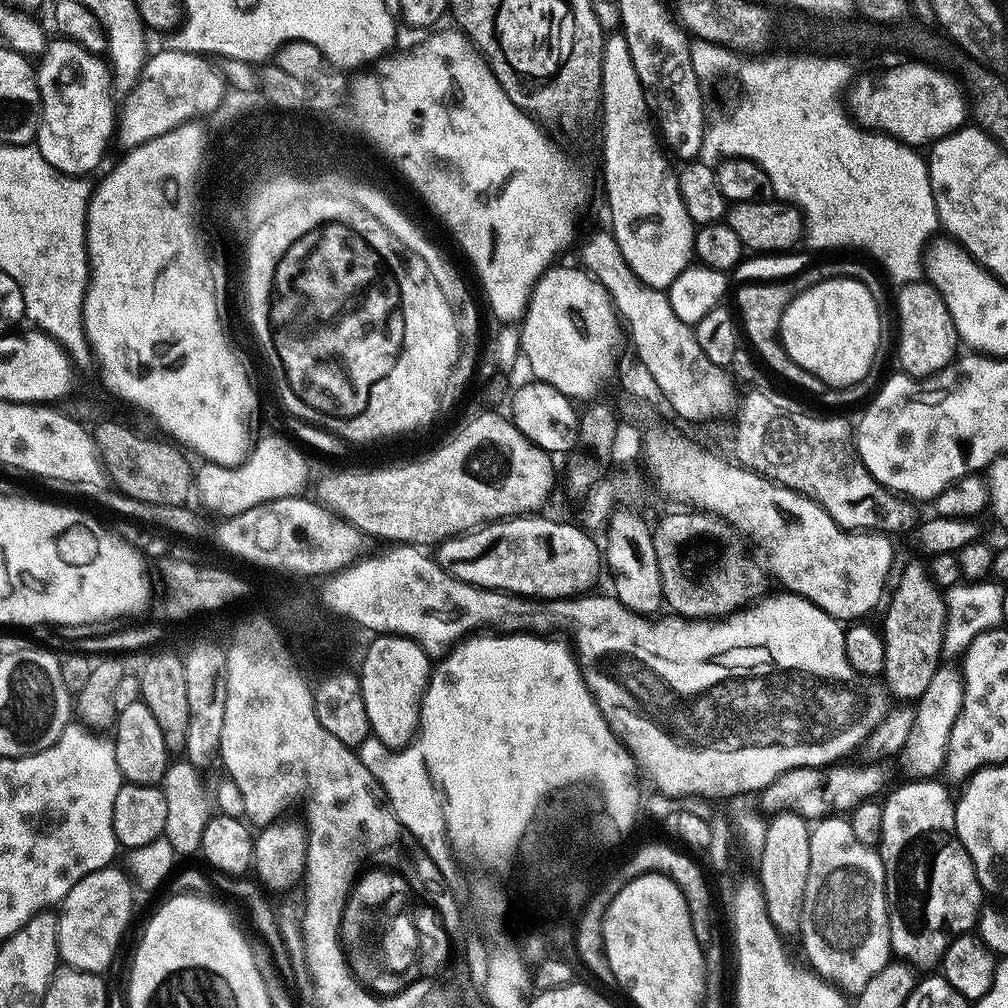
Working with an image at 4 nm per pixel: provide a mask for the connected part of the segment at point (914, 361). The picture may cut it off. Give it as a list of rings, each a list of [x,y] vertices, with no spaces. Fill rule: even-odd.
[[[923,279],[905,284],[897,292],[900,293],[897,296],[895,293],[894,304],[896,300],[896,316],[900,319],[900,345],[896,348],[899,371],[917,378],[932,376],[957,359],[954,318],[950,318],[950,310],[946,310],[946,302],[942,302],[939,290]]]

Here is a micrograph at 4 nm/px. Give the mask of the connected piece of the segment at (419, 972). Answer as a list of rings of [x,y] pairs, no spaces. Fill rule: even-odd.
[[[369,870],[363,871],[357,877],[352,892],[348,896],[347,904],[343,910],[343,918],[340,919],[340,943],[352,972],[361,984],[377,995],[395,995],[415,981],[437,977],[436,974],[444,966],[444,961],[438,957],[436,950],[419,948],[419,956],[406,967],[405,971],[394,972],[387,969],[379,944],[380,930],[373,926],[374,922],[371,916],[403,888],[404,882],[396,874],[390,874],[384,870]]]

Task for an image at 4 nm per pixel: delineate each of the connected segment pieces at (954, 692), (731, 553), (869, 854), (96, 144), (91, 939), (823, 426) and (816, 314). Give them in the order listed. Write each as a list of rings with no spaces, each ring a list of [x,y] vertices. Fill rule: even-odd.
[[[941,666],[930,678],[930,686],[920,695],[914,708],[914,722],[910,732],[906,734],[904,748],[901,749],[898,763],[909,781],[927,780],[935,777],[943,769],[950,730],[960,713],[962,698],[964,697],[964,680],[962,672],[956,666]]]
[[[676,511],[680,512],[672,512],[669,516],[662,517],[652,528],[654,554],[658,554],[664,604],[672,607],[669,609],[675,615],[719,618],[765,595],[765,569],[758,563],[755,555],[752,557],[744,549],[745,541],[735,528],[710,512]]]
[[[843,815],[826,816],[811,825],[810,878],[798,940],[804,943],[811,971],[845,994],[860,993],[893,959],[882,858],[876,848],[858,842]]]
[[[59,39],[47,41],[35,65],[36,81],[40,91],[40,129],[36,132],[34,147],[40,151],[42,158],[46,158],[46,162],[50,162],[50,166],[67,176],[88,176],[103,162],[108,140],[110,144],[114,136],[118,119],[117,105],[112,105],[114,77],[111,67],[103,59],[100,61],[99,55],[89,52],[71,39]]]
[[[109,866],[102,870],[94,870],[94,874],[86,874],[66,894],[66,898],[58,905],[58,946],[60,959],[69,968],[77,968],[80,972],[94,972],[104,974],[109,971],[111,960],[121,951],[120,939],[132,920],[132,888],[133,881],[127,871],[119,872],[116,866]]]
[[[752,390],[748,394],[745,400],[743,397],[739,401],[738,411],[734,416],[736,433],[732,436],[732,448],[736,451],[735,463],[743,464],[750,471],[759,472],[761,476],[767,476],[783,488],[799,492],[815,504],[822,505],[826,514],[834,518],[836,525],[847,531],[907,534],[916,527],[917,505],[909,497],[892,492],[879,484],[862,462],[856,449],[854,424],[851,419],[848,421],[844,416],[815,416],[814,413],[807,412],[798,401],[783,396],[780,390],[773,390],[770,394]]]
[[[840,276],[836,280],[823,280],[792,299],[782,314],[780,341],[802,366],[810,370],[829,389],[847,390],[852,384],[862,382],[871,370],[880,348],[881,305],[862,286],[862,282]]]

